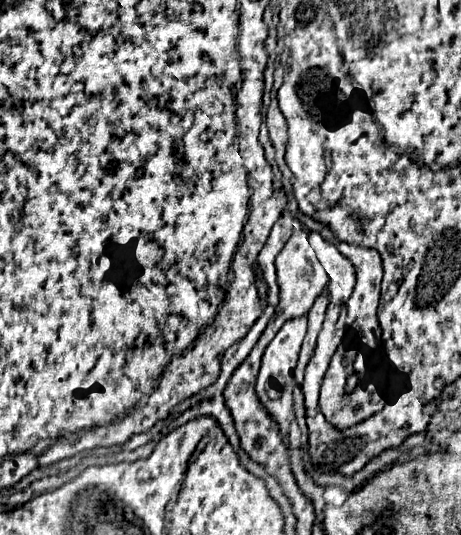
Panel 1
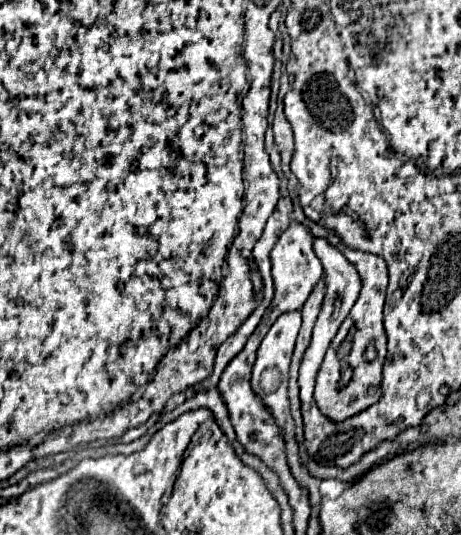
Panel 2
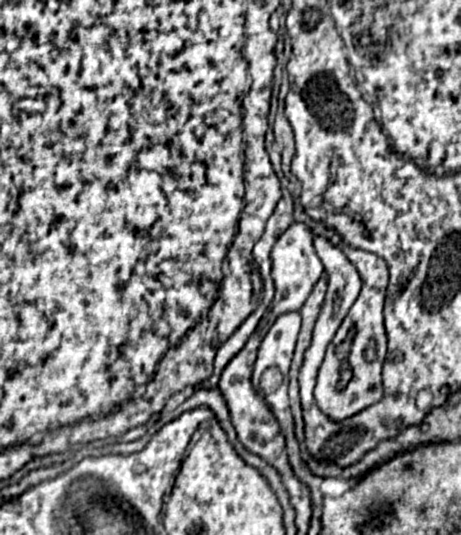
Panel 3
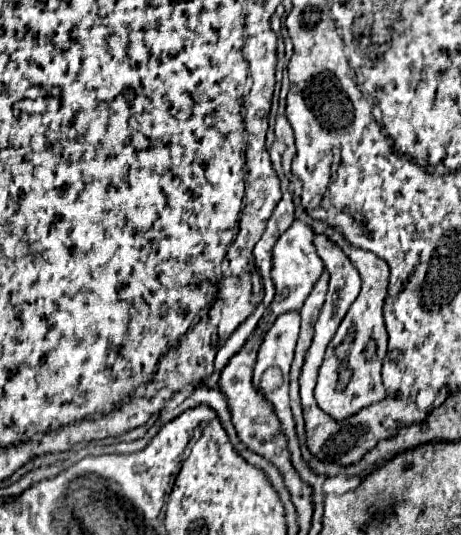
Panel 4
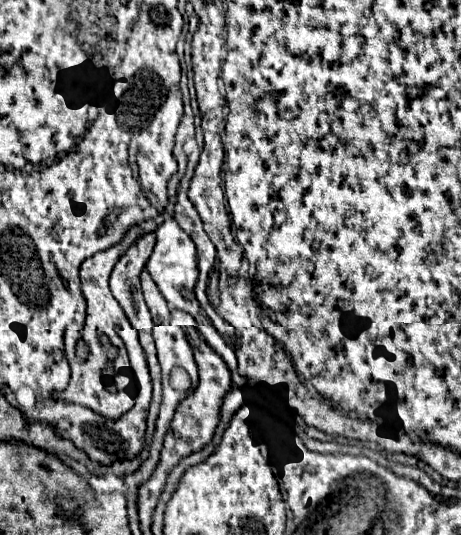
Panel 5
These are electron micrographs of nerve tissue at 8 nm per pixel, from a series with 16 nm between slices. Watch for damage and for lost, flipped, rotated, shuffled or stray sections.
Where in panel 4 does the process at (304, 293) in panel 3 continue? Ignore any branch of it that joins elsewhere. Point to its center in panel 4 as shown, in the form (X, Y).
(296, 267)

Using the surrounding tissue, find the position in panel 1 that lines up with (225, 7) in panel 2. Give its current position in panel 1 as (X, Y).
(220, 0)

